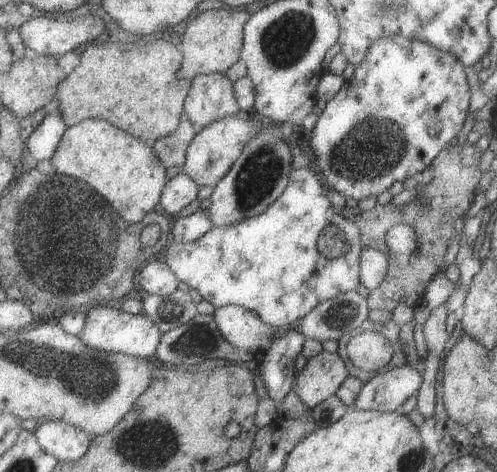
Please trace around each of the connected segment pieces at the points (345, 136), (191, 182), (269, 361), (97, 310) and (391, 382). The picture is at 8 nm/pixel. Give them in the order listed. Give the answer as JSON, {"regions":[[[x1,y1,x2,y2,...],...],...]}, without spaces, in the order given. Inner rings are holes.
{"regions":[[[387,35,370,46,366,59,355,66,353,76,345,81,341,92,327,103,311,131,310,155,329,187,345,198,358,202,367,196,379,196,395,182,403,183,431,166,438,154,463,130,469,108,471,86,460,58,418,38],[431,122,443,127,439,136,431,136]],[[180,172,167,182,161,208,171,215,179,214,199,196,200,184,186,172]],[[298,328,289,329,275,337,264,352,260,376,265,382,267,393,277,404,293,390,299,373,296,360,303,352,307,339]],[[108,305,94,306,86,310,86,325,80,332,82,341,92,349,113,353,125,353,134,357,151,358,157,354,162,341,162,330,159,325,147,314,128,314,121,309]],[[413,365,395,367,386,373,379,373,363,385,353,408,395,412,418,392,423,381,424,375,417,372]]]}

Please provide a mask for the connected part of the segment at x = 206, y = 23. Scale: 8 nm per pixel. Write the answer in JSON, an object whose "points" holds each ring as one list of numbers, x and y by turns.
{"points":[[242,8,209,9,191,21,182,40,185,61,178,70,178,77,193,80,199,75,226,73,237,64,242,59,244,28,251,15]]}

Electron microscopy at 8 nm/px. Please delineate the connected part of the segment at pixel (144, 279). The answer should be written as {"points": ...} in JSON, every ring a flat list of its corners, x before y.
{"points":[[151,261,140,271,140,286,151,295,169,296,179,288,179,281,167,261]]}

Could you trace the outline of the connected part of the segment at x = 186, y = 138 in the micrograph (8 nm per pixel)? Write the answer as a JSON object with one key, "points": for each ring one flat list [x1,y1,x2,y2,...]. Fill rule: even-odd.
{"points":[[184,117,179,128,169,136,160,138,152,145,167,168,173,166,186,166,189,145,193,142,197,132,193,128,193,122]]}

